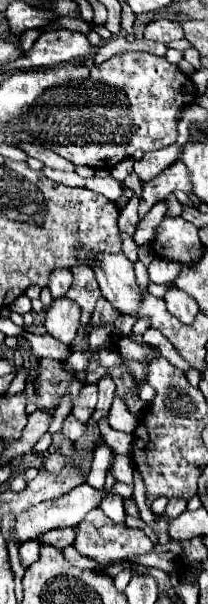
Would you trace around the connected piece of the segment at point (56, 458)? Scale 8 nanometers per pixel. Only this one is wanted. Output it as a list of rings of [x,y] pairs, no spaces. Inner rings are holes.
[[[56,452],[48,454],[44,458],[44,470],[50,474],[58,474],[64,468],[64,464],[66,464],[66,460],[62,460],[62,454],[56,454]]]

